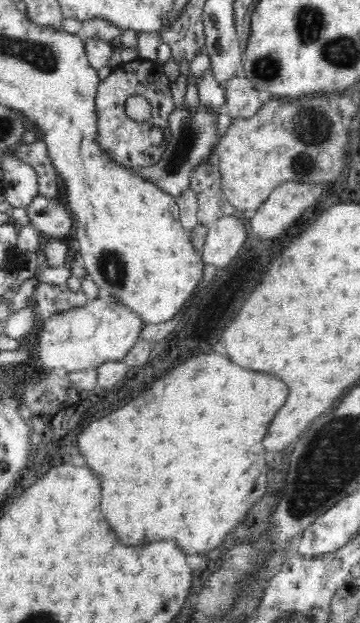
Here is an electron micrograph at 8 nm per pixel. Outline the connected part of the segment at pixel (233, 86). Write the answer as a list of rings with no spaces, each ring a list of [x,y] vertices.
[[[241,73],[236,74],[222,85],[225,97],[223,108],[232,119],[251,118],[262,105],[259,91]]]

